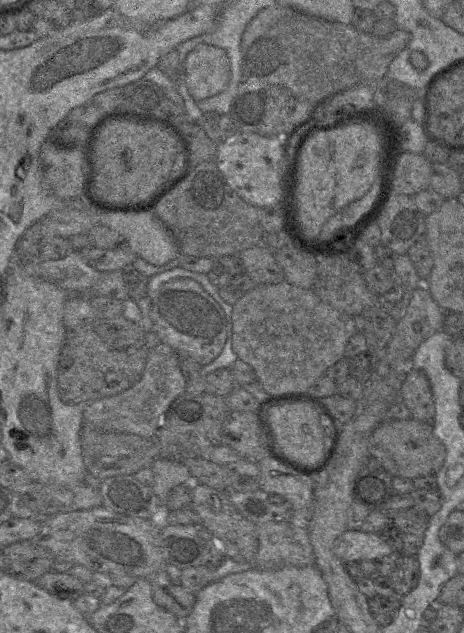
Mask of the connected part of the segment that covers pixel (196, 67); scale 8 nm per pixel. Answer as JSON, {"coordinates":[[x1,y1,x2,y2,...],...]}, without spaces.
{"coordinates":[[207,43,197,45,185,60,185,83,196,103,223,92,231,79,227,52]]}

